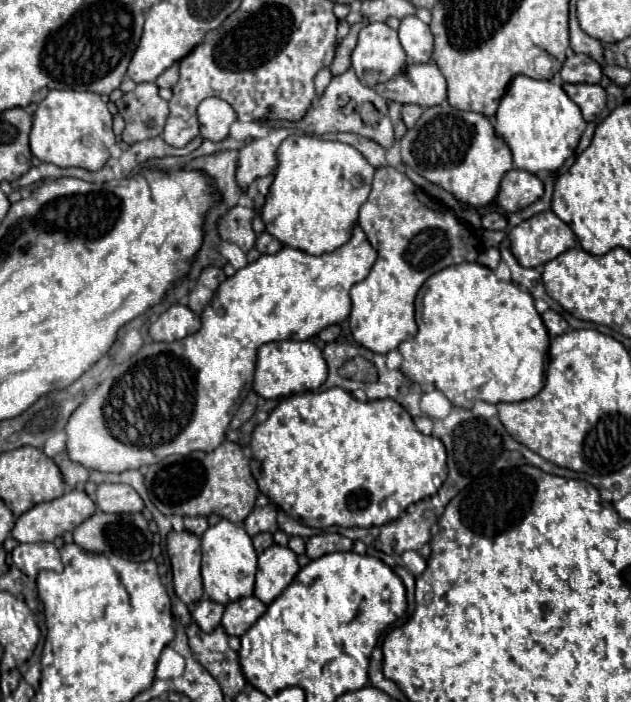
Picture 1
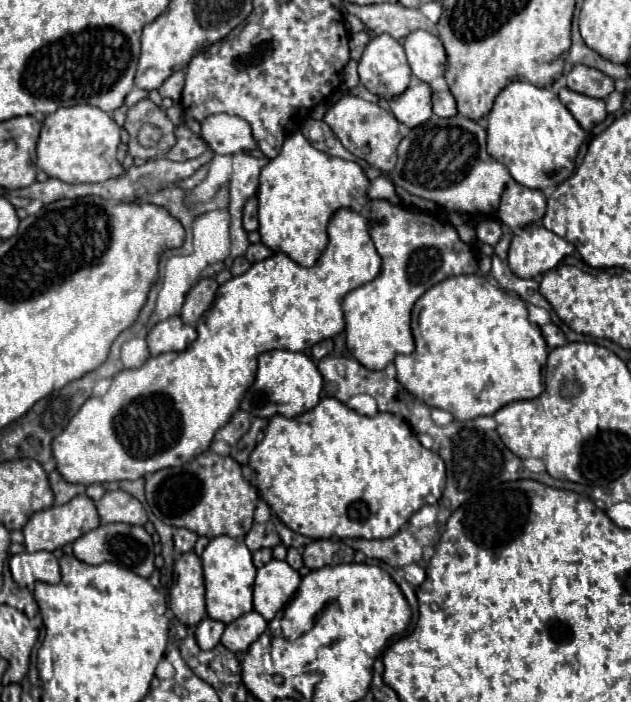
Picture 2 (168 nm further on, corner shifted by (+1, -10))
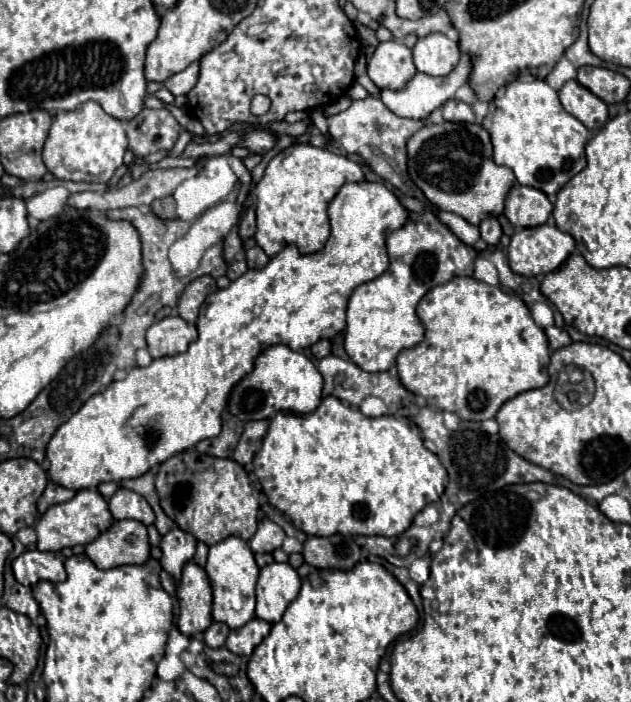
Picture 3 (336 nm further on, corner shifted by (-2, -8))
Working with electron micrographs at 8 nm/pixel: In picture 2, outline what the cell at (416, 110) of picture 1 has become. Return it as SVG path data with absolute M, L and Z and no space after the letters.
M422 82L408 88L398 100L390 102L390 110L398 122L408 128L414 128L426 122L432 116L432 102L430 102L430 84Z

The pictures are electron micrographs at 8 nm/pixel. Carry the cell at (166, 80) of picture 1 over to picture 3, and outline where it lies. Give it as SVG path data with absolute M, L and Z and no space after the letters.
M193 62L189 64L183 72L177 72L173 74L171 78L167 78L163 82L163 86L175 94L175 96L181 96L181 94L187 94L195 84L197 84L197 78L199 78L199 62Z

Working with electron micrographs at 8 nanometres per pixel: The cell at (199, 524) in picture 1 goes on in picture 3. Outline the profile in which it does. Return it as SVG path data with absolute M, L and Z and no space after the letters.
M173 528L173 530L169 530L169 534L165 534L161 538L161 544L159 544L161 560L159 562L161 562L163 570L171 574L175 584L181 578L183 566L189 560L193 560L195 544L197 544L197 540L189 532L183 532L181 528Z

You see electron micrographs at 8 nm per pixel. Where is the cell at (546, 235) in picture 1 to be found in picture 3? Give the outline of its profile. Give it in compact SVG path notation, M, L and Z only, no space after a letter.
M543 224L515 232L507 256L515 274L537 276L555 270L573 250L575 242L569 234L551 224Z

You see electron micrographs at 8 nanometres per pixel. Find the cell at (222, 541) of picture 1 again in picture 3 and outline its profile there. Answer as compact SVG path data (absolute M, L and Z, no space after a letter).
M231 536L211 546L205 572L213 588L213 620L223 622L233 630L255 618L255 584L259 576L259 566L255 564L253 552L245 540Z

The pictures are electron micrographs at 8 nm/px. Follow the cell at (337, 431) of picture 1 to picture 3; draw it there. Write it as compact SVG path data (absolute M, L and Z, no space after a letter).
M327 396L321 400L319 408L311 414L287 414L287 412L279 412L271 424L269 424L269 432L267 436L263 438L263 446L261 450L257 452L257 456L253 459L254 474L257 476L259 483L262 486L263 492L267 494L271 506L275 506L277 510L281 510L283 514L287 514L291 518L291 522L295 524L297 530L303 530L305 534L309 536L333 536L333 534L347 534L347 536L397 536L401 532L405 532L415 514L421 512L425 508L425 504L431 504L431 502L437 502L439 500L439 494L435 490L435 478L439 472L443 472L443 464L439 462L439 458L429 452L425 446L423 446L423 438L421 438L421 432L419 428L407 420L407 418L397 418L397 416L381 416L381 418L367 418L359 412L359 408L351 408L351 406L345 406L341 404L341 400L333 398L333 396Z

